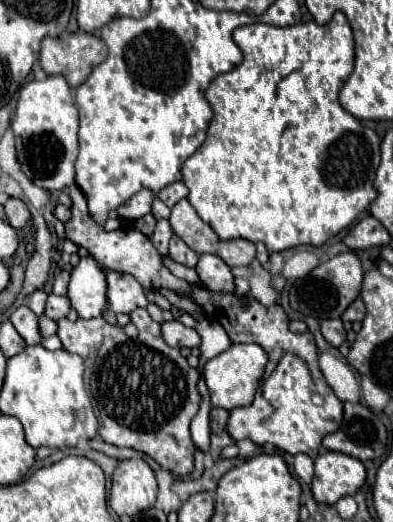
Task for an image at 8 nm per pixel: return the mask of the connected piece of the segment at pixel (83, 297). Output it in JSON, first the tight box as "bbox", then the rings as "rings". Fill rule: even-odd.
{"bbox":[68,256,106,318],"rings":[[[88,256],[72,270],[68,284],[68,298],[80,318],[100,316],[106,308],[106,282],[98,262]]]}

